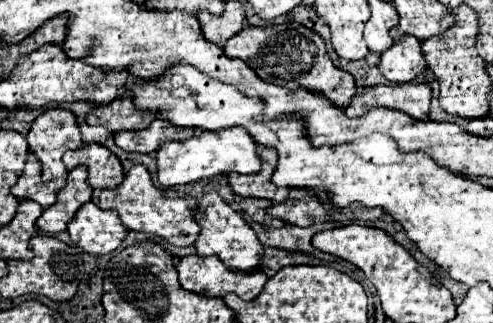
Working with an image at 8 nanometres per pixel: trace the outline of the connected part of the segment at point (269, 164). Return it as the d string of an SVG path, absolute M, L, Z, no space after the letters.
M262 148L262 168L260 172L256 174L248 174L248 176L242 176L242 174L226 174L228 178L228 184L232 186L232 190L240 196L252 196L252 198L266 198L266 200L274 200L274 202L282 202L286 200L286 194L288 194L288 188L278 188L270 182L270 174L274 172L276 168L276 154L268 160L266 158L266 152L272 152L268 148Z

